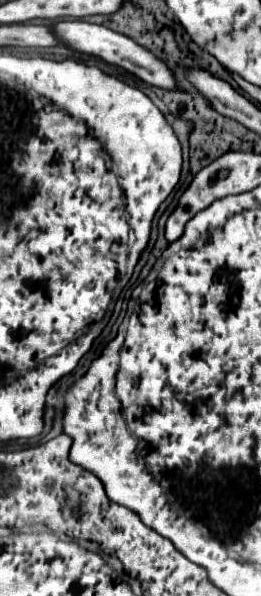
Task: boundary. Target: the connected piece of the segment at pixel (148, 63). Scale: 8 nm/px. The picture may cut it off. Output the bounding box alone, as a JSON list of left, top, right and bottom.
[55,20,179,90]

